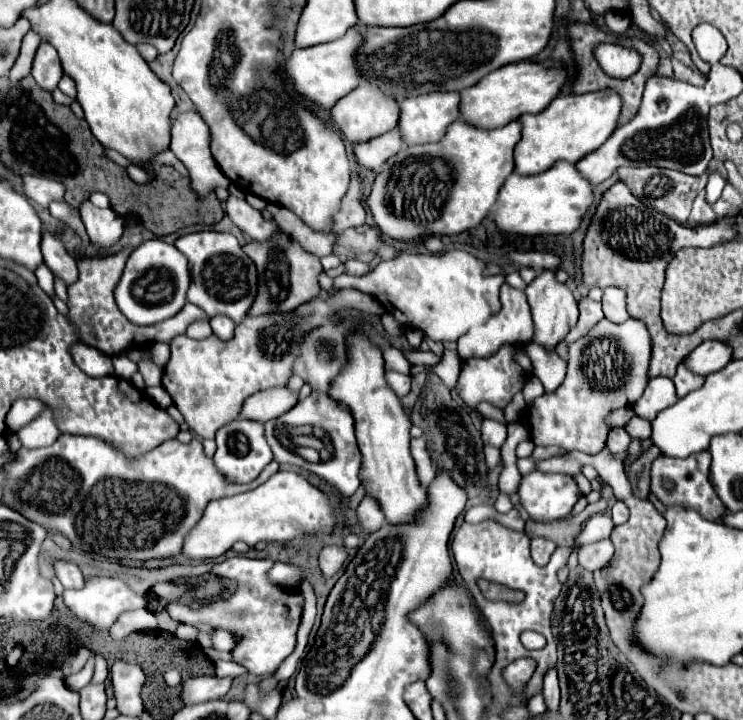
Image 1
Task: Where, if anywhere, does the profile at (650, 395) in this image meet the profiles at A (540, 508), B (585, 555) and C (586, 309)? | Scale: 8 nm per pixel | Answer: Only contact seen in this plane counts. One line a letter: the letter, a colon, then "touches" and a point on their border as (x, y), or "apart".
A: apart
B: apart
C: apart

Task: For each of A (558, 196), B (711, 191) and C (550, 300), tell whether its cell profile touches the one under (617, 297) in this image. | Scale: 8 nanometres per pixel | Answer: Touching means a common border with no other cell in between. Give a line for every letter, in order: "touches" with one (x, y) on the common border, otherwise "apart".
A: apart
B: apart
C: apart

